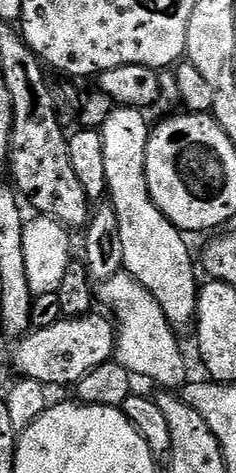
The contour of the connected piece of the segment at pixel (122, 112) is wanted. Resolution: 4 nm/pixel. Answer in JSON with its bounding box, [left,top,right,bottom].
[100,105,200,327]

